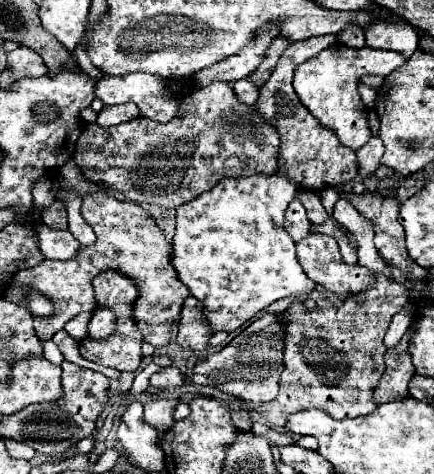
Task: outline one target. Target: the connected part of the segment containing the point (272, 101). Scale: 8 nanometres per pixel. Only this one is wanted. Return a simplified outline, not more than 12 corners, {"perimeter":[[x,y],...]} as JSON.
{"perimeter":[[291,44],[253,106],[281,138],[275,174],[321,192],[357,176],[291,86],[295,68],[333,44]]}

